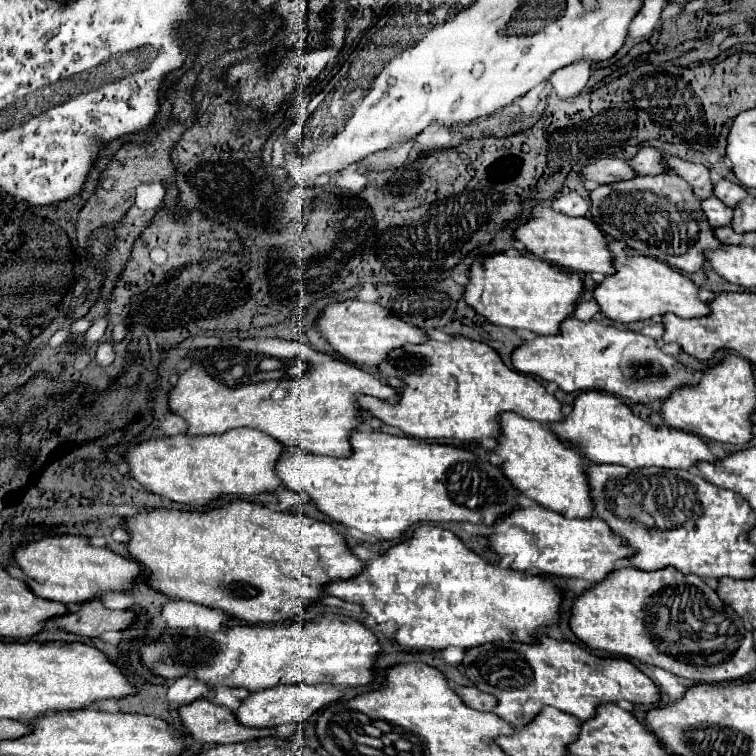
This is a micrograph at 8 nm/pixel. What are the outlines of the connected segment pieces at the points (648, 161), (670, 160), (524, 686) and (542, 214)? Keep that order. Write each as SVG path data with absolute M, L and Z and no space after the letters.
M641 148L631 160L629 166L637 172L637 174L661 174L663 166L659 164L663 152L655 150L655 148Z
M665 156L665 164L669 164L669 172L675 172L677 176L681 176L689 182L689 186L693 188L693 194L697 198L711 196L713 182L709 178L709 170L703 164L695 164L695 162L683 160L679 156Z
M545 634L537 636L533 644L511 640L469 648L459 670L473 686L497 698L493 712L513 728L525 726L543 706L555 706L579 720L589 720L601 702L629 700L633 704L655 704L659 700L653 680L629 660L601 658L575 642L555 640Z
M533 206L525 224L515 228L515 238L531 252L533 256L553 262L561 268L575 270L575 272L599 272L611 274L615 272L611 266L611 252L605 248L605 236L589 218L571 218L561 212L555 212L549 206Z

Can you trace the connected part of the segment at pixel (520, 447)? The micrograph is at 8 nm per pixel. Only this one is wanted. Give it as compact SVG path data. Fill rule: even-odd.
M511 412L499 416L499 438L493 454L503 458L499 466L507 480L527 498L563 514L565 518L585 518L593 514L589 486L585 480L583 458L559 442L559 438L541 422L521 418Z

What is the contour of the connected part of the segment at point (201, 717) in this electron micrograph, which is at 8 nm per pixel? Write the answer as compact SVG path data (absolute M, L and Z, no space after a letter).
M195 700L177 710L179 720L187 734L197 742L207 744L227 744L227 742L245 742L261 736L273 736L265 728L247 728L237 724L229 708L211 704L207 700Z

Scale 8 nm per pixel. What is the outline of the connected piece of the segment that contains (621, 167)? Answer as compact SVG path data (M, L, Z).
M617 158L593 160L591 164L581 168L581 178L595 180L597 184L613 184L613 182L629 180L633 176L635 176L635 172L627 166L627 162L617 160Z

